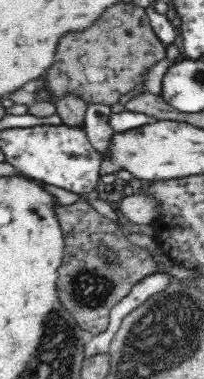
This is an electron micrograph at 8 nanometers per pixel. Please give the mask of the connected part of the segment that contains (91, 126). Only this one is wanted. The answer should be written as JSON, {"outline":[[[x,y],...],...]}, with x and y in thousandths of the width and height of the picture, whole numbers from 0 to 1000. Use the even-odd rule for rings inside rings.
{"outline":[[[426,274],[412,346],[451,375],[451,385],[500,412],[539,409],[539,388],[549,388],[549,367],[564,351],[529,325],[539,303],[549,303],[539,280],[520,280],[520,274]]]}

